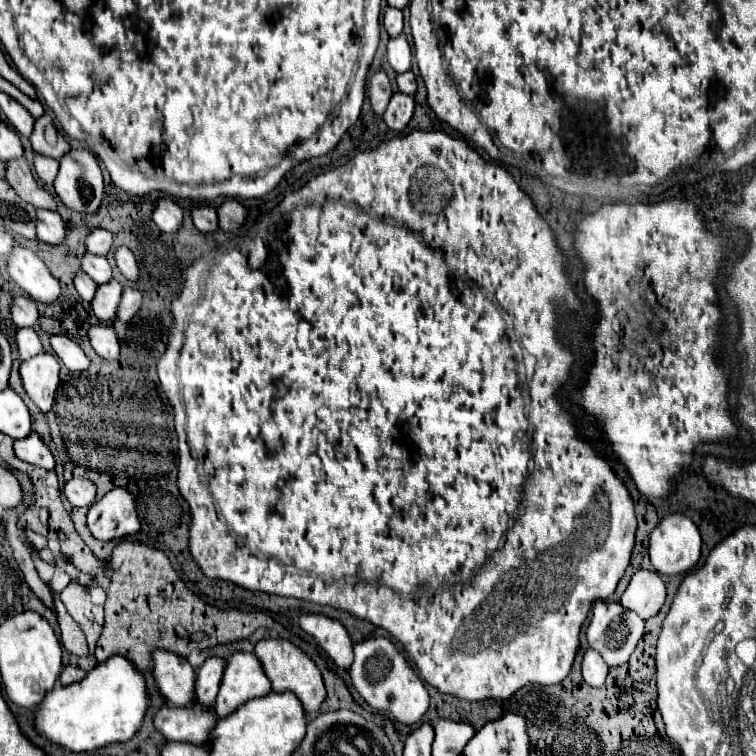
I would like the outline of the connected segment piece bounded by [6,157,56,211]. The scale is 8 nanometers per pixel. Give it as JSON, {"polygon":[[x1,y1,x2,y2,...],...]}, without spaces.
{"polygon":[[16,159,16,161,10,161,8,163,8,169,6,169,6,179,8,183,16,189,16,193,32,203,36,209,52,209,56,211,56,201,54,201,54,195,44,189,42,185,36,183,34,175,32,175,32,169,30,165,26,163,26,159]]}

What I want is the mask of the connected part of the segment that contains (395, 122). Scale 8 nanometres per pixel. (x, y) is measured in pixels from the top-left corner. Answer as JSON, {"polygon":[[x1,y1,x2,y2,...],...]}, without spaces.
{"polygon":[[394,93,384,113,384,121,392,131,404,131,414,115,414,97]]}

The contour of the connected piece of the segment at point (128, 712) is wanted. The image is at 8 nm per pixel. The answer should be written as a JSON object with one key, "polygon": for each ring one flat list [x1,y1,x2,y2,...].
{"polygon":[[114,655,88,671,82,681,68,687,58,685,46,693,36,713,36,727,52,743,64,745,70,751,92,751,134,737,144,723,148,703,150,693,144,675,124,655]]}

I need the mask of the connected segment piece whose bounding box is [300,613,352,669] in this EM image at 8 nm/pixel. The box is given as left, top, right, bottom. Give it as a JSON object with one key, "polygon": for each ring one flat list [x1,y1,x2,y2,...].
{"polygon":[[304,613,300,617,300,627,310,633,318,645,336,661,338,667,348,669,352,663,352,639,348,635,348,629,326,615,316,613]]}

